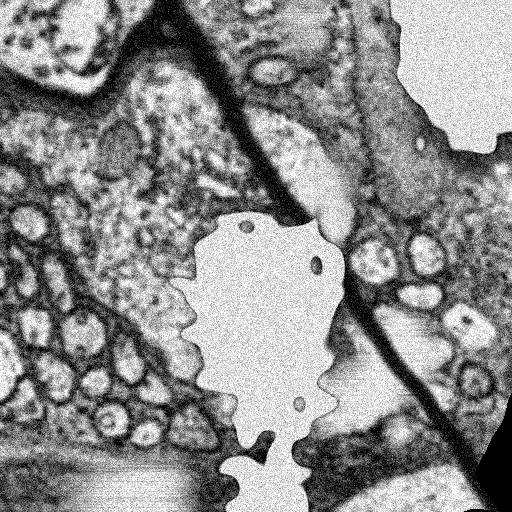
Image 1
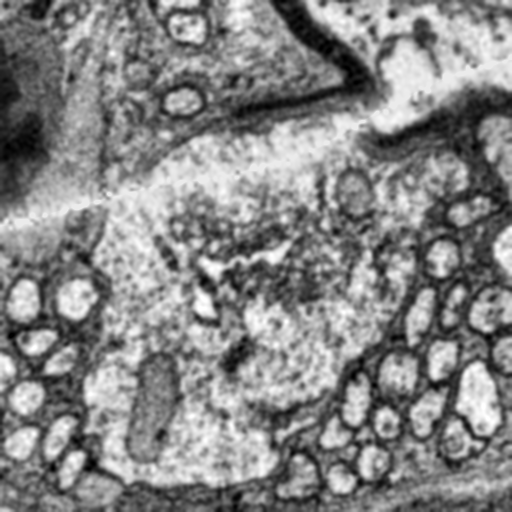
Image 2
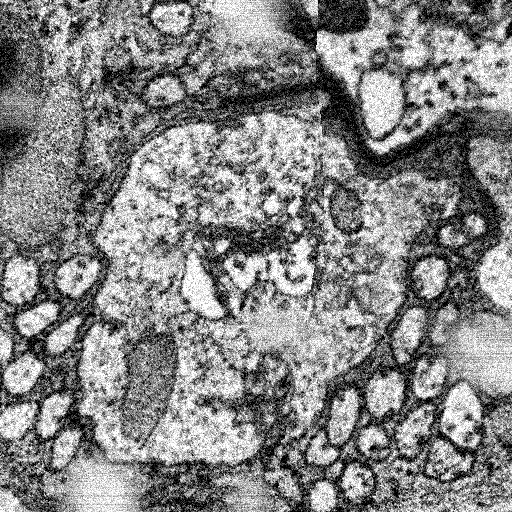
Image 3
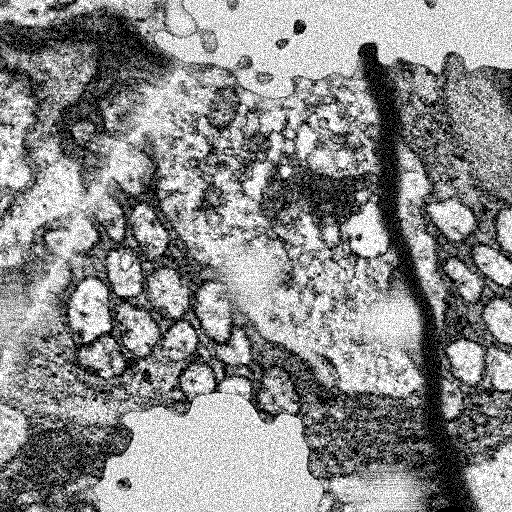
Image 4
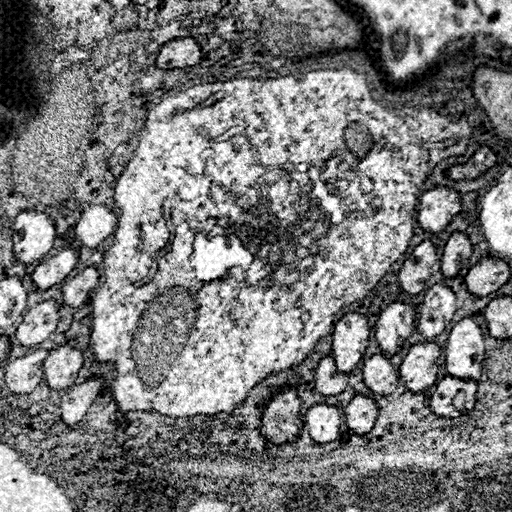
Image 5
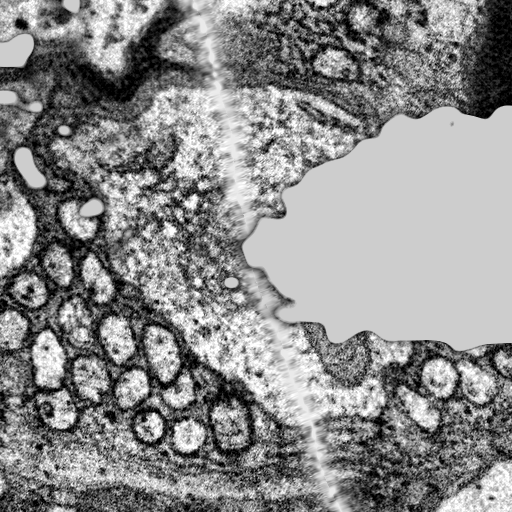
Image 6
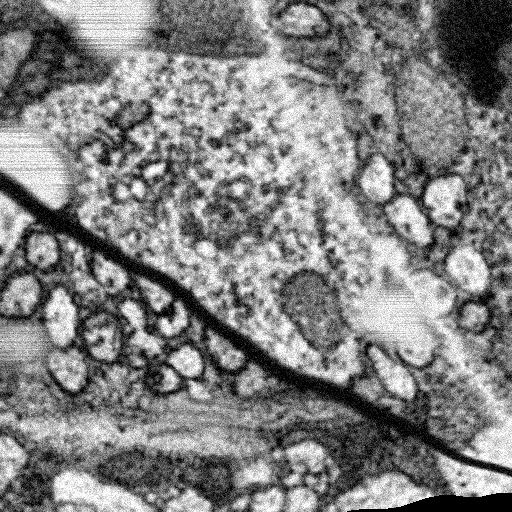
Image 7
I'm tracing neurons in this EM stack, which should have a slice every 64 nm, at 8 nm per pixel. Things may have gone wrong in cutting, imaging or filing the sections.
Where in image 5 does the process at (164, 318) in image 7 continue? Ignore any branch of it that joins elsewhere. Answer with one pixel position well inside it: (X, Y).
(327, 382)

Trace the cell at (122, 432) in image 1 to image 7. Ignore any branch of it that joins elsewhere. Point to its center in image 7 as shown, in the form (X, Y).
(165, 381)

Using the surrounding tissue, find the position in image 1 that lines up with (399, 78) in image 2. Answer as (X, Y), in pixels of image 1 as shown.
(91, 33)

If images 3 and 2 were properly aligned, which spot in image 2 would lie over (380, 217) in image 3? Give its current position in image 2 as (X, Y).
(389, 193)

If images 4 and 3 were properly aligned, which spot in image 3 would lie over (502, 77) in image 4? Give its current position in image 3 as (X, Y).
(31, 121)

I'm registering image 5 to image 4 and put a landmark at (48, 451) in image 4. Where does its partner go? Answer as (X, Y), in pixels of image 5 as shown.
(500, 498)

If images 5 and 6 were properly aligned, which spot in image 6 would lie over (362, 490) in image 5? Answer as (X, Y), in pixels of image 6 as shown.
(145, 508)

